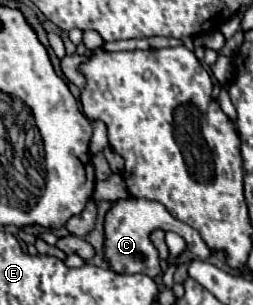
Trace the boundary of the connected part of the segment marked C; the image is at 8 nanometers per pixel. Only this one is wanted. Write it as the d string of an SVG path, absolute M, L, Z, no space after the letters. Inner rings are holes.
M131 197L125 201L117 201L105 217L105 259L109 261L111 269L117 273L143 273L149 277L157 277L161 273L159 257L157 257L157 249L149 241L149 233L153 229L173 231L181 235L185 239L187 249L201 260L211 255L211 249L207 247L207 243L201 239L199 233L187 223L175 219L161 203Z

